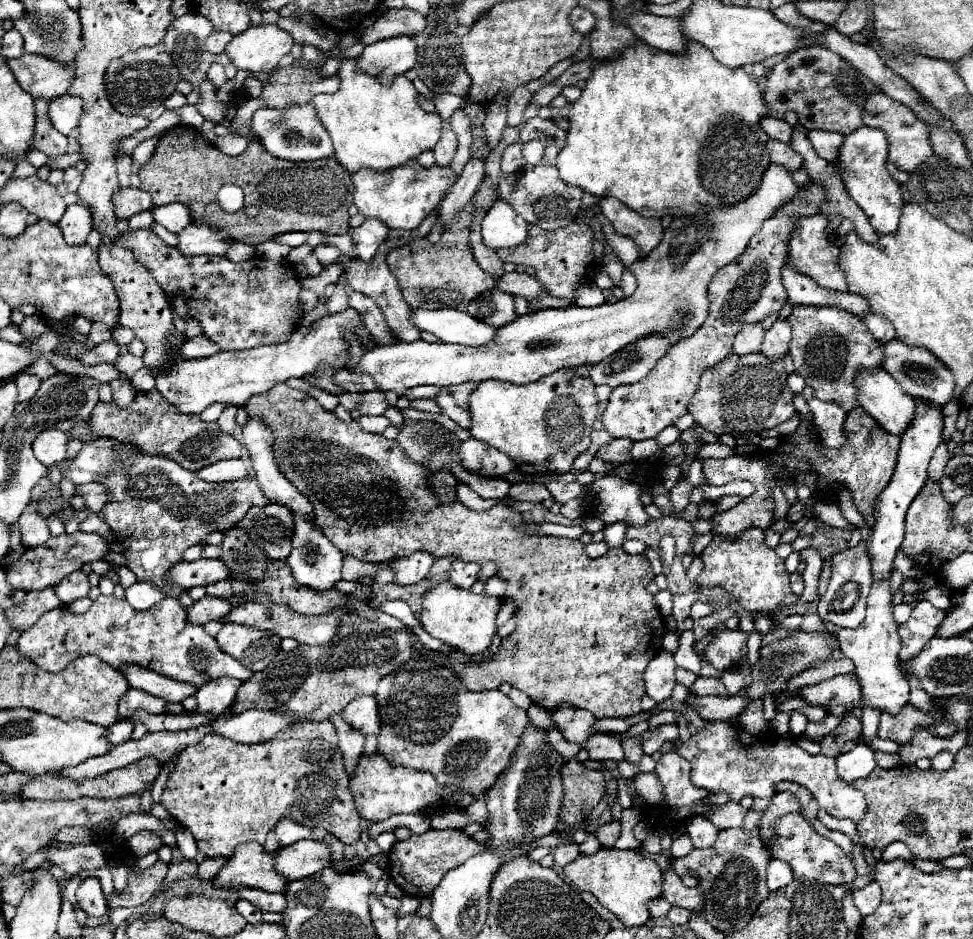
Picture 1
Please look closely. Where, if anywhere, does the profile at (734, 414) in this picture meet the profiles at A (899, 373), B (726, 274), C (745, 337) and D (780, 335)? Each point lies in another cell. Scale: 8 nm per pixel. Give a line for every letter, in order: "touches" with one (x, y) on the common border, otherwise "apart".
A: apart
B: touches (699, 380)
C: touches (745, 353)
D: touches (770, 356)

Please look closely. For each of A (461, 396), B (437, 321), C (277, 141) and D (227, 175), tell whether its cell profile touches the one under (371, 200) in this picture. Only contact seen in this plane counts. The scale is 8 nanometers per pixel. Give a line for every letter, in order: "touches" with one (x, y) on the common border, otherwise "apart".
A: apart
B: apart
C: apart
D: touches (353, 188)

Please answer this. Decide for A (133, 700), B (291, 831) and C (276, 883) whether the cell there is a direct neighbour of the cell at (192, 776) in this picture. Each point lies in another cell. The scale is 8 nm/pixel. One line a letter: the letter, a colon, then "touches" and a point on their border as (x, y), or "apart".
A: apart
B: touches (298, 822)
C: touches (243, 843)

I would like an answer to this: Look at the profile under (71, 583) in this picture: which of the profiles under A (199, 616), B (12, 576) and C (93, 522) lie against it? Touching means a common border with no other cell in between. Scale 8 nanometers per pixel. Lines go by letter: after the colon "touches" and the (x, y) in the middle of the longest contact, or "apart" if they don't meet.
A: apart
B: touches (64, 577)
C: apart

